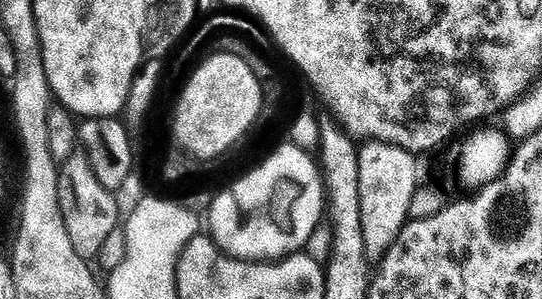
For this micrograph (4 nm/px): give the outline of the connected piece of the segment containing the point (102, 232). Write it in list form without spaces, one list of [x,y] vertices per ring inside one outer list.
[[[73,153],[61,164],[58,176],[58,204],[62,210],[62,220],[68,237],[72,240],[72,249],[82,259],[92,261],[97,258],[104,241],[112,230],[120,226],[118,203],[115,192],[104,189],[92,173],[92,165],[85,153]]]

